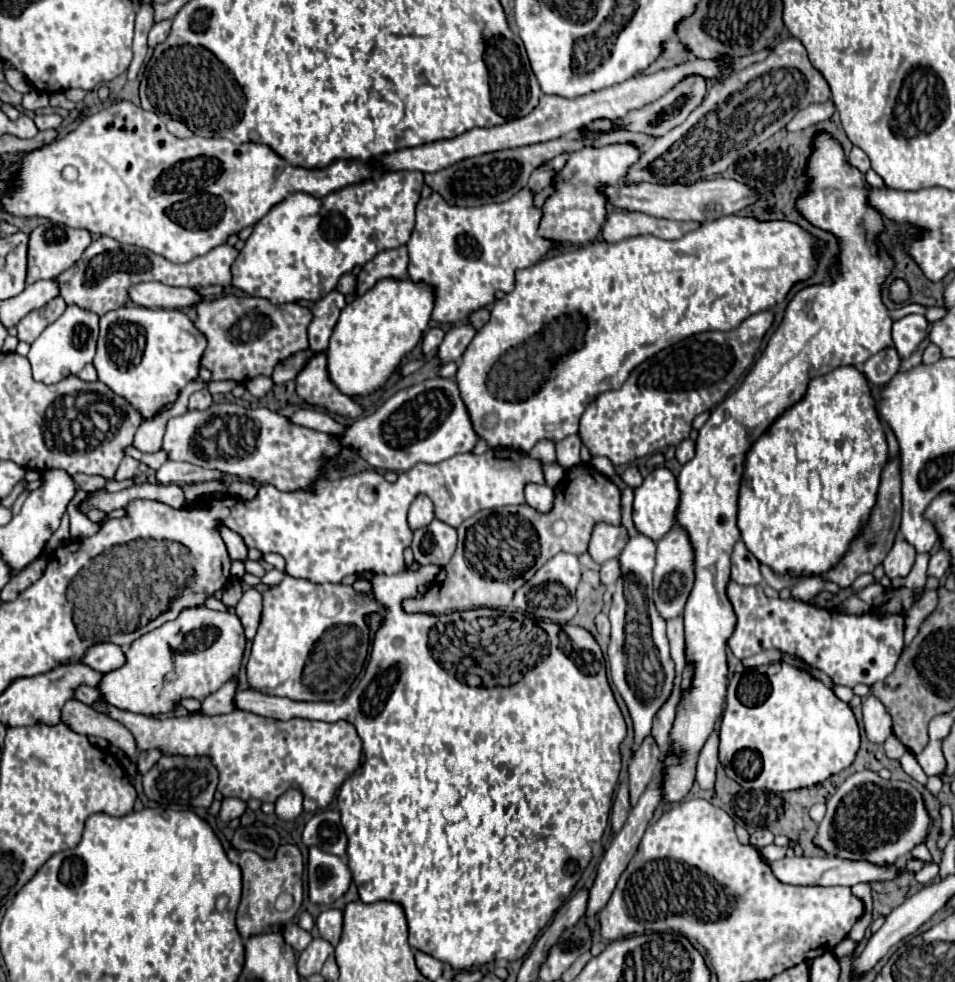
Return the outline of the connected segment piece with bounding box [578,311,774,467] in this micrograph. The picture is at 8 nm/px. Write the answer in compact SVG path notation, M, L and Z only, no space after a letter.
M760 311L744 319L738 329L692 335L674 345L674 357L664 349L638 365L618 391L606 391L586 407L578 435L590 455L608 457L618 467L664 447L676 447L690 435L694 417L718 405L752 365L772 321L772 311Z

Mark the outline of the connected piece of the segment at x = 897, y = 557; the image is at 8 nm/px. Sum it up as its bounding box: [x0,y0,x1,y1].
[882,537,916,579]

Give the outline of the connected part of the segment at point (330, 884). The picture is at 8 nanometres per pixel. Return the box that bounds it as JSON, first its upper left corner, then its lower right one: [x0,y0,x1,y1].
[308,847,352,905]

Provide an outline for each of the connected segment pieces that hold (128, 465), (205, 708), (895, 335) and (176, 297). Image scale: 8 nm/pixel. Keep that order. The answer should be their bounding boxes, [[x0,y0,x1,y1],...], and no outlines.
[[114,457,138,481],[202,677,238,715],[892,315,926,359],[130,283,200,309]]

